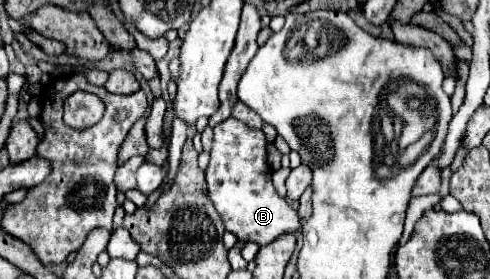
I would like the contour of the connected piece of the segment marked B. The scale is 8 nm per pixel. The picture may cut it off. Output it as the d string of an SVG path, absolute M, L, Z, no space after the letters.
M227 118L215 126L211 162L207 168L209 196L223 218L229 232L239 240L249 240L259 246L269 244L285 232L301 230L301 218L271 184L271 168L267 164L267 140L261 130L249 128L237 118Z

